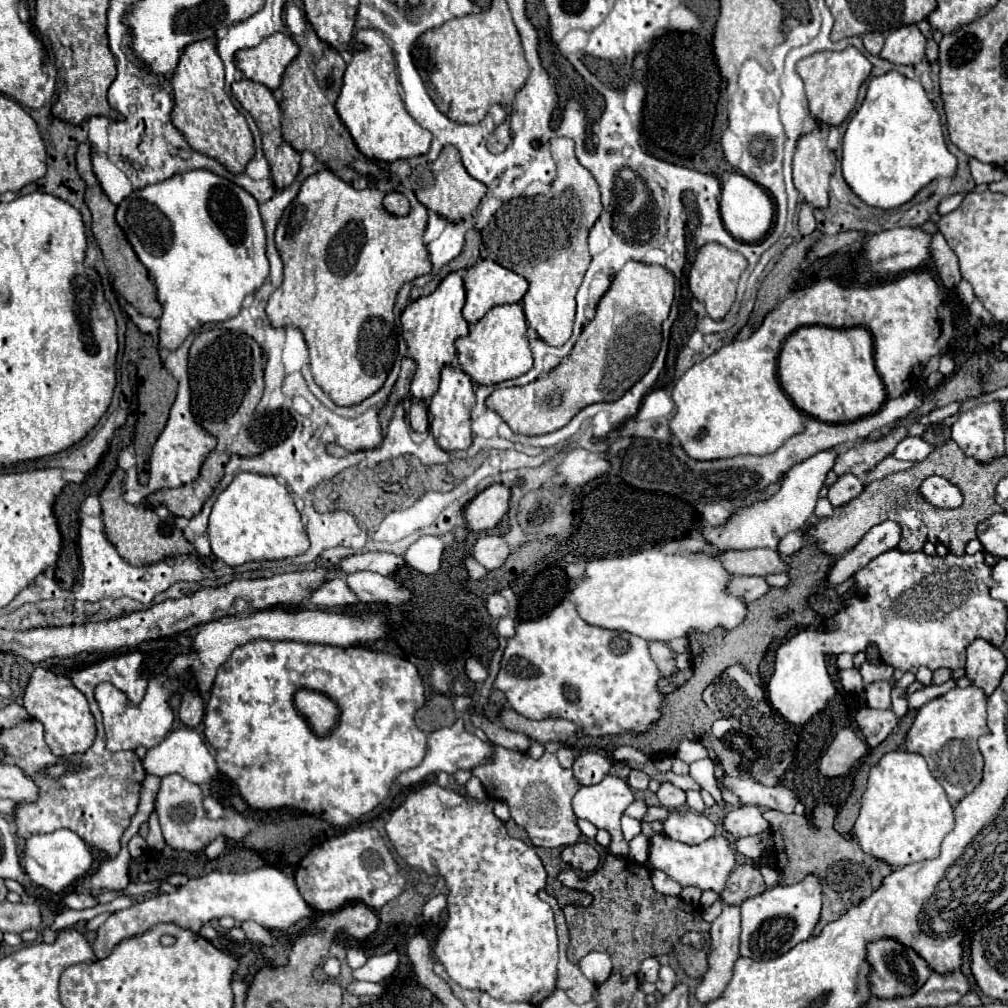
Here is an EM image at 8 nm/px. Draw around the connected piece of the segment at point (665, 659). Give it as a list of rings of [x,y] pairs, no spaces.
[[[659,640],[649,642],[649,652],[651,652],[651,658],[655,660],[655,664],[659,666],[663,676],[677,672],[677,668],[675,668],[675,654],[673,654],[673,650],[665,642],[659,642]]]

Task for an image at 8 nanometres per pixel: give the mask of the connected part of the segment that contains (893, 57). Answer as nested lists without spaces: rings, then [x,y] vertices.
[[[915,24],[901,26],[887,36],[879,56],[891,64],[915,66],[925,56],[925,42],[925,36],[919,32]]]

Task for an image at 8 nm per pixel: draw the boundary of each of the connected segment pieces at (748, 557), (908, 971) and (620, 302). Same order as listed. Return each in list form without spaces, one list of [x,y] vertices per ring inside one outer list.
[[[769,548],[721,552],[717,560],[725,564],[725,570],[731,576],[765,576],[765,574],[777,574],[787,570],[777,550],[769,550]]]
[[[881,940],[881,942],[869,944],[867,958],[873,964],[873,972],[871,972],[871,992],[877,998],[911,996],[931,976],[931,968],[925,964],[925,960],[919,958],[913,950],[897,944],[895,940]]]
[[[627,262],[613,278],[611,288],[605,292],[605,296],[597,304],[595,318],[583,326],[581,336],[577,338],[577,344],[573,346],[571,354],[561,360],[549,374],[537,378],[531,384],[525,386],[513,386],[513,388],[497,388],[487,400],[487,408],[495,410],[517,434],[527,436],[539,436],[549,434],[559,428],[563,428],[581,408],[593,402],[611,402],[621,398],[645,372],[649,372],[651,362],[655,360],[661,344],[661,322],[669,316],[669,308],[673,302],[673,288],[675,278],[669,270],[657,264],[643,264],[643,262]]]

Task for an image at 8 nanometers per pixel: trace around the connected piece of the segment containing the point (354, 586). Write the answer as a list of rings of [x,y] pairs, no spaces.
[[[353,572],[347,574],[349,590],[361,602],[383,602],[383,604],[403,604],[411,598],[411,590],[403,588],[389,576],[375,572]]]

